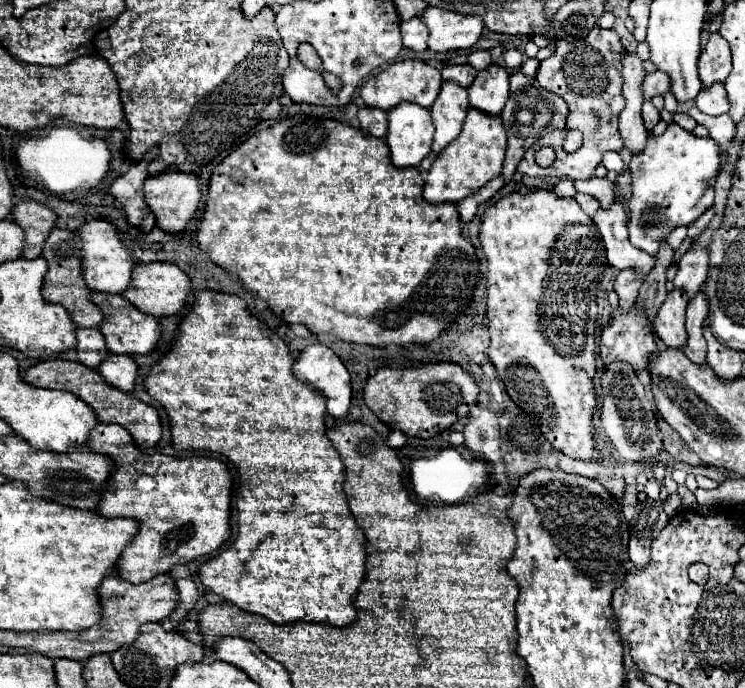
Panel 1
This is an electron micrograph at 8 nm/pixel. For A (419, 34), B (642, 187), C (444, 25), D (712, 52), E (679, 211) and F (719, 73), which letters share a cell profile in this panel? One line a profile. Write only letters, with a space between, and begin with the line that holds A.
A
B E
C
D F

